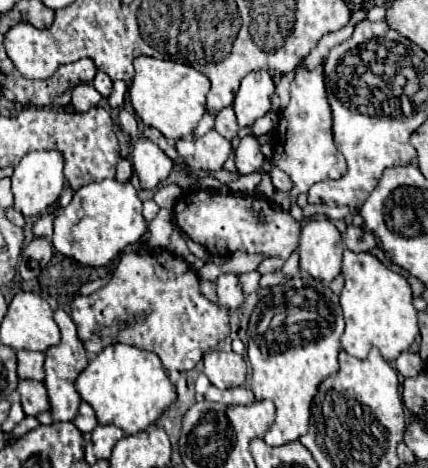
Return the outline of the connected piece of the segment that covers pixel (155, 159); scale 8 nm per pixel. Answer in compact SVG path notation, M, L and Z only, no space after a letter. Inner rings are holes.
M138 139L132 147L132 167L138 173L140 187L154 189L172 173L172 159L152 141Z

